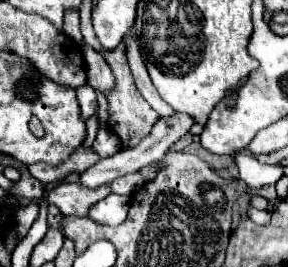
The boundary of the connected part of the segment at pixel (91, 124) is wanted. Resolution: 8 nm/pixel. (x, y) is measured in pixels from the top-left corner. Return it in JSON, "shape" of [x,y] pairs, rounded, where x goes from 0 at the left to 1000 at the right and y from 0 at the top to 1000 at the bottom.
{"shape":[[[330,423],[330,431],[299,449],[299,487],[302,487],[302,517],[295,521],[288,539],[295,547],[319,547],[333,517],[337,494],[344,487],[337,423]]]}

